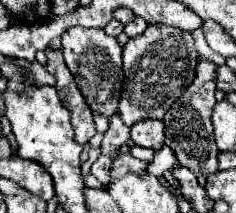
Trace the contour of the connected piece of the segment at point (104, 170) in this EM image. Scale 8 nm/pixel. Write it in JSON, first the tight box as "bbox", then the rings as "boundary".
{"bbox":[90,154,112,186],"boundary":[[[102,154],[102,156],[92,164],[90,172],[96,176],[98,182],[102,182],[104,186],[108,186],[108,184],[110,184],[110,166],[112,166],[112,156],[104,156],[104,154]]]}

